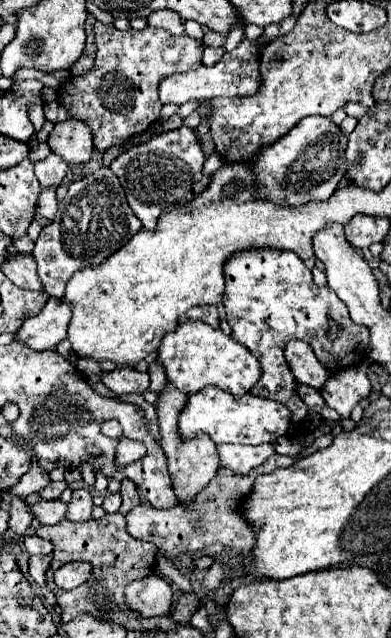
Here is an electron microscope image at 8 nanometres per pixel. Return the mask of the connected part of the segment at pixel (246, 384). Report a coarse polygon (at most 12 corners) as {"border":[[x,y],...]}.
{"border":[[201,321],[165,333],[157,361],[187,395],[245,395],[261,375],[247,347]]}

